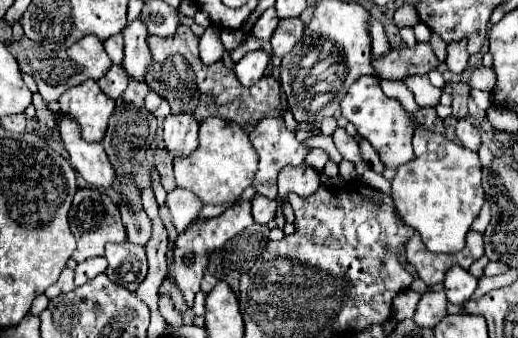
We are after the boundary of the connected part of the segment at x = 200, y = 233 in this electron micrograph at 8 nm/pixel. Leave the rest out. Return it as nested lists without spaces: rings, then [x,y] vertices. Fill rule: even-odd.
[[[240,203],[238,207],[228,209],[226,213],[222,213],[220,217],[214,219],[202,219],[202,221],[194,221],[190,223],[174,241],[174,249],[172,249],[172,257],[168,257],[168,273],[166,273],[166,281],[172,281],[180,293],[184,295],[184,301],[188,307],[192,307],[196,293],[200,291],[200,281],[204,277],[204,271],[208,267],[206,259],[212,251],[220,249],[228,239],[232,239],[234,235],[238,235],[240,231],[244,231],[246,227],[250,227],[254,223],[252,219],[252,209],[250,203]]]

